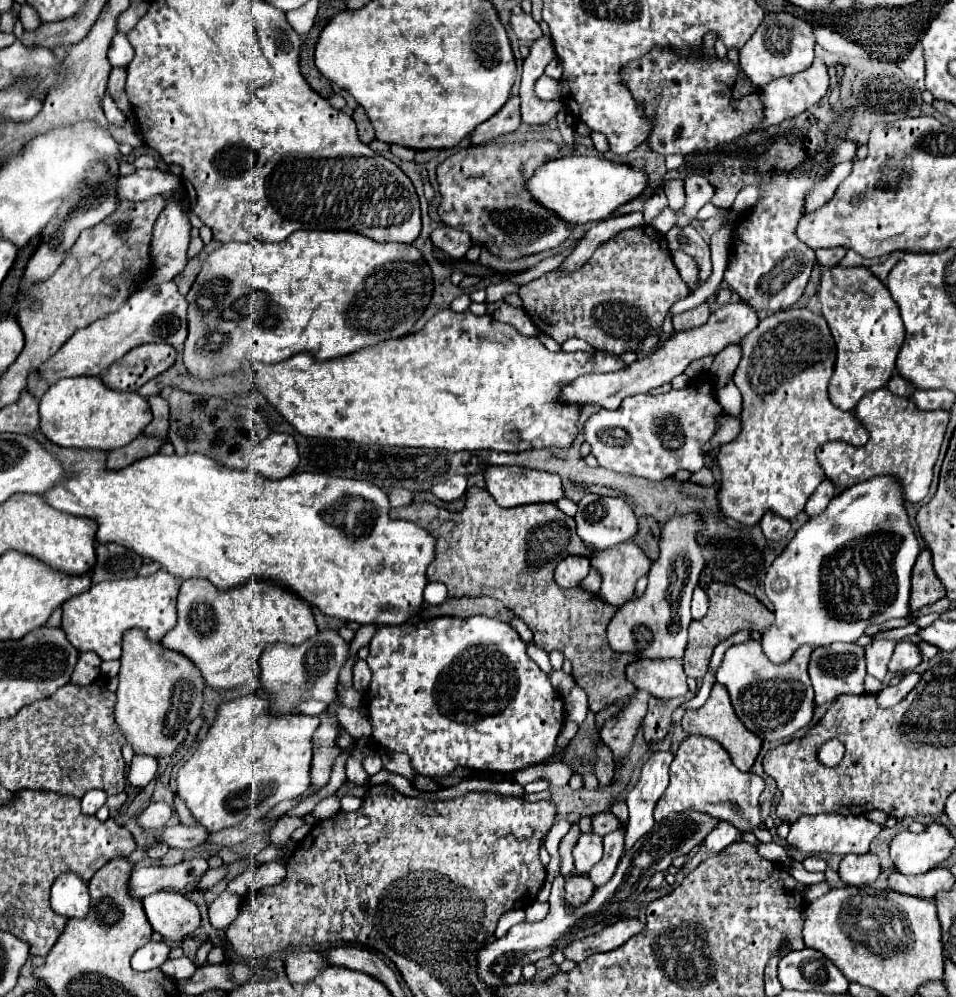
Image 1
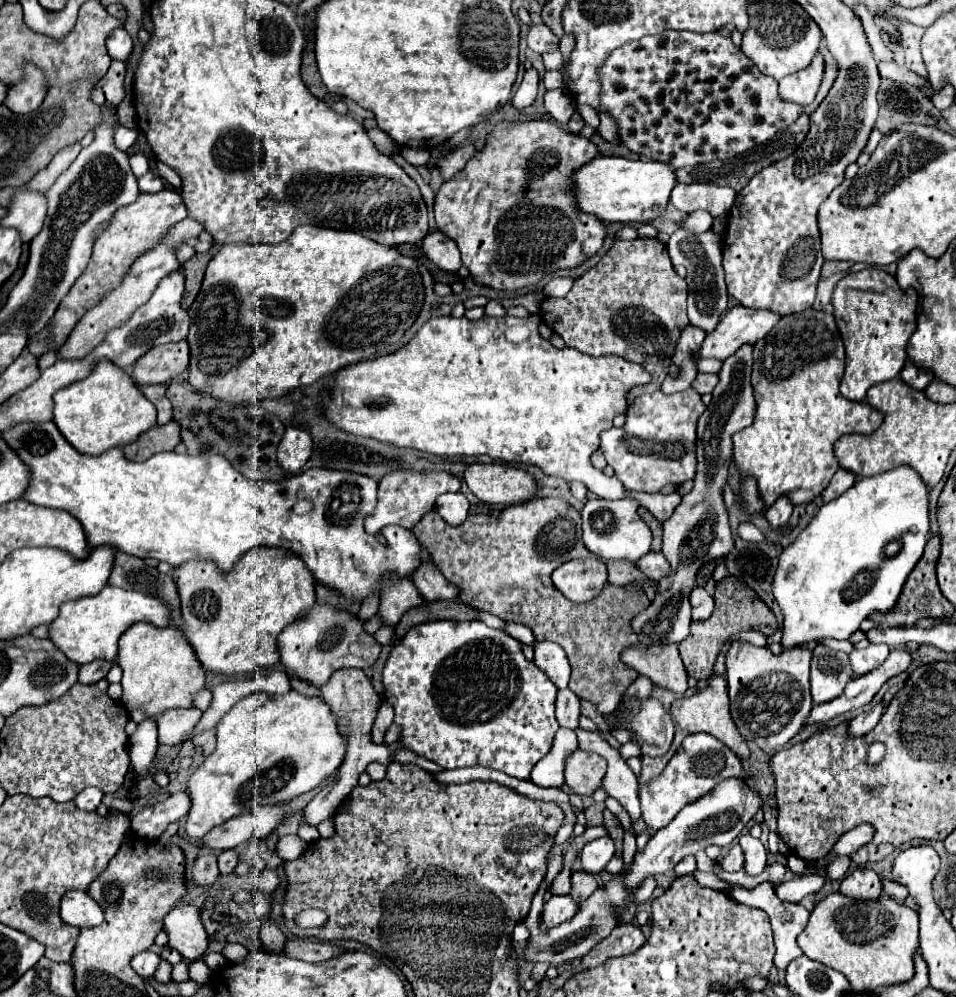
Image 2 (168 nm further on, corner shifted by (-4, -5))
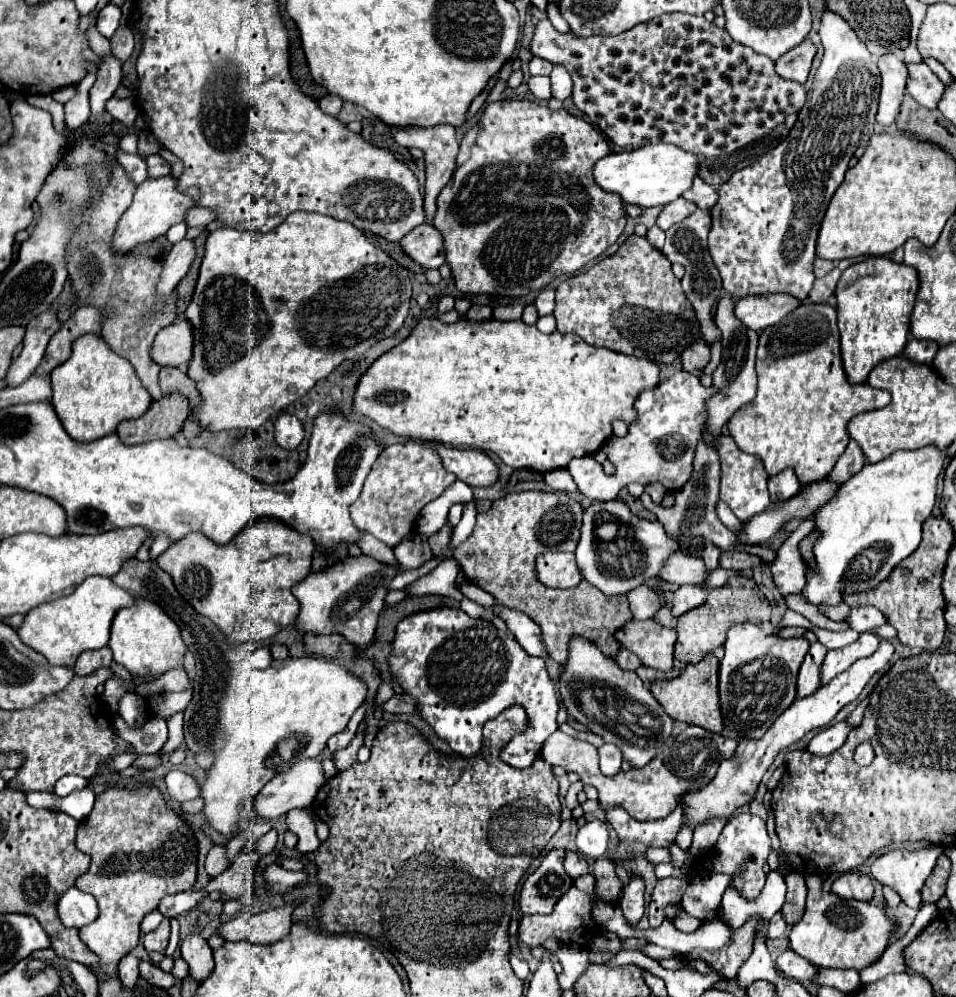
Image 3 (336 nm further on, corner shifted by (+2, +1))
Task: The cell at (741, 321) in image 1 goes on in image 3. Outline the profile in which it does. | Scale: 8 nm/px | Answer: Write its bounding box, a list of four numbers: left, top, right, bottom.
[735,293,801,331]

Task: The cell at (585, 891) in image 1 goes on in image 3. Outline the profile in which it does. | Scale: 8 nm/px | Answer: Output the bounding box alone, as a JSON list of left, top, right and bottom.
[565,851,589,879]

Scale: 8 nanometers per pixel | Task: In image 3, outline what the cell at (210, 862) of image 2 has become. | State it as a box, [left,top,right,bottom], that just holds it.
[205,845,227,877]

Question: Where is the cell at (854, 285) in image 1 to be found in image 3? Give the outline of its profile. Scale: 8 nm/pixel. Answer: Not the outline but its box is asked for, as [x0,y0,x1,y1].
[835,257,919,383]

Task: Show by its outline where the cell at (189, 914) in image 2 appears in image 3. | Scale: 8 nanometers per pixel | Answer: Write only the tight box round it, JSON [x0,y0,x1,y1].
[179,933,213,981]

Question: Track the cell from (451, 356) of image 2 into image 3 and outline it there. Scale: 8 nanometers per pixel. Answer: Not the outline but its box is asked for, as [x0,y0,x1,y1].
[351,317,659,473]

